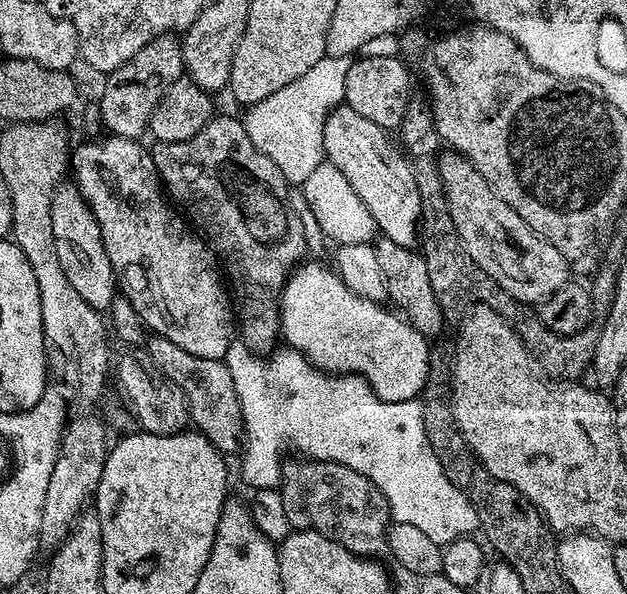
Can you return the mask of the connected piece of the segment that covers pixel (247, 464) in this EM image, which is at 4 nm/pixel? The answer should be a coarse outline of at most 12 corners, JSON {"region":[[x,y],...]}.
{"region":[[241,339],[241,475],[278,488],[287,443],[381,489],[434,543],[481,527],[423,403]]}

